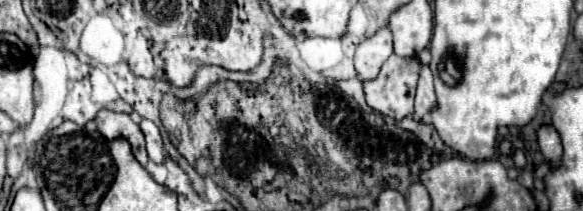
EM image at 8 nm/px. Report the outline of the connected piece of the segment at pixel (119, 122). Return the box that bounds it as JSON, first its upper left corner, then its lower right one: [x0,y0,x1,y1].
[95,109,149,167]

